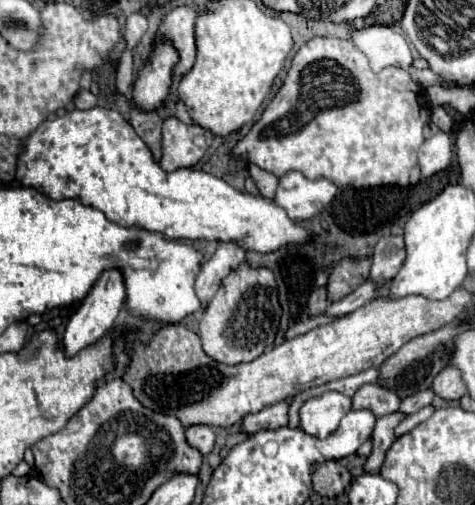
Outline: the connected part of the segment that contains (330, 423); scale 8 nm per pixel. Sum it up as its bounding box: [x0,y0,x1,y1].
[301,392,351,438]

